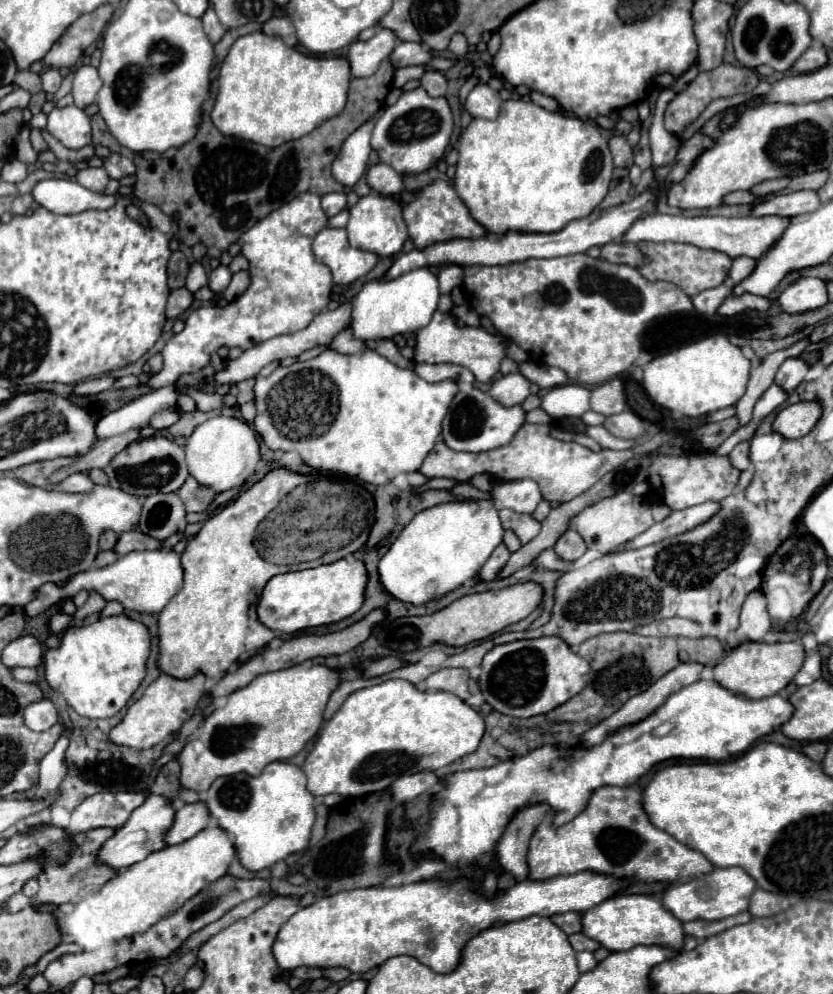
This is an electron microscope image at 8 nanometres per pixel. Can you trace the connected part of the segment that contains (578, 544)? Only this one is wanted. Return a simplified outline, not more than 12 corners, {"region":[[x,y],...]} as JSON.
{"region":[[574,528],[556,542],[554,550],[574,562],[586,544]]}

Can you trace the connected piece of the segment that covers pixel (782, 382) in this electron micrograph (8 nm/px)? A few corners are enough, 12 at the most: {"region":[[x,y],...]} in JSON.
{"region":[[788,358],[778,368],[774,384],[792,392],[804,380],[808,366]]}

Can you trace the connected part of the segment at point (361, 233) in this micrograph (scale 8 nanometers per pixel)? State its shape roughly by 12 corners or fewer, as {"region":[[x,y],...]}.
{"region":[[362,196],[350,208],[350,246],[380,258],[402,250],[396,200]]}

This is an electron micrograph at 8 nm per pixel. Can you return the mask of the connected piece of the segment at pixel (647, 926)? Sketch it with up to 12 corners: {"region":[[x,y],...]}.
{"region":[[620,894],[582,914],[582,934],[612,952],[682,950],[682,922],[660,900]]}

